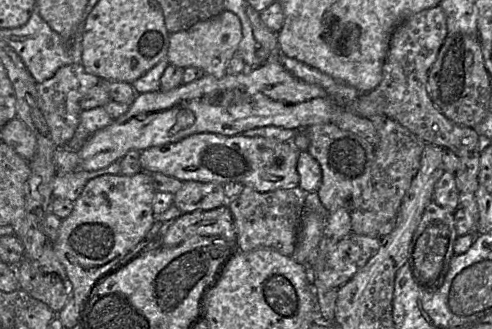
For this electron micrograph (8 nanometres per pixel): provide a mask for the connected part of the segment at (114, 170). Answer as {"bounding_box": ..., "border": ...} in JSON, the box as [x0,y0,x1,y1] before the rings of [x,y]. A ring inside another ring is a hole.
{"bounding_box":[52,161,120,201],"border":[[[116,161],[106,168],[95,171],[78,169],[74,172],[57,174],[52,180],[52,194],[54,198],[75,201],[82,193],[86,183],[95,177],[105,174],[120,174],[120,162]]]}

